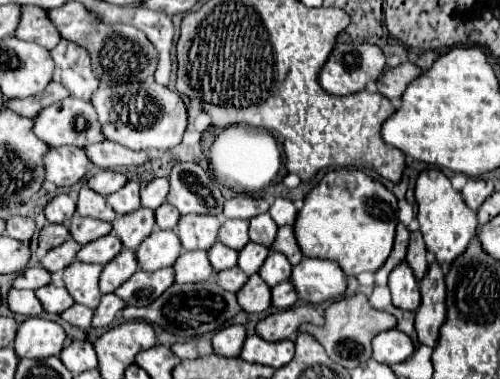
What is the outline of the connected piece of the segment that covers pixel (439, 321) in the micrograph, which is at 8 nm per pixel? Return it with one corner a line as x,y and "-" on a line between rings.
437,263
429,265
427,275
419,283
419,289
421,289
421,305
415,313
415,329
419,335
419,343
433,349
439,339
439,329
447,317
445,275

